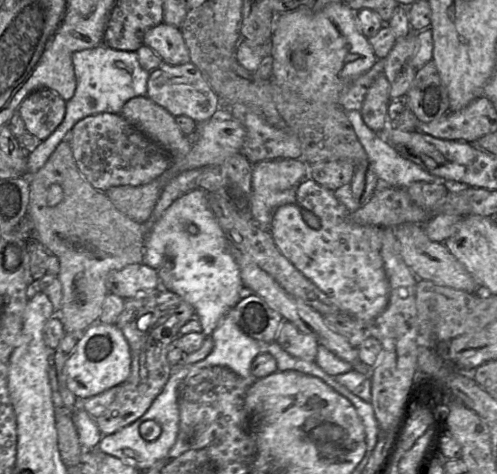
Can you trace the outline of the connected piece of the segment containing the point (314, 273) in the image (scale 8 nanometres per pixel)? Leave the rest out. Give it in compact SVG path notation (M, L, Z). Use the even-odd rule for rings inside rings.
M310 177L305 178L297 188L295 201L275 211L268 231L283 256L341 311L362 320L374 320L385 310L389 283L381 256L382 228L355 223L351 213L336 199L333 191ZM304 210L318 217L318 229L306 224Z

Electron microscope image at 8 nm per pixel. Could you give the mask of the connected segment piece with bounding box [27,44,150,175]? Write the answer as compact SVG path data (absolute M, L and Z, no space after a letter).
M104 44L95 48L77 51L72 55L77 87L74 96L66 102L66 115L57 129L30 154L27 159L29 175L35 174L48 161L62 142L65 135L81 119L99 114L120 114L123 106L130 99L147 96L147 83L150 73L144 70L133 51L112 49Z

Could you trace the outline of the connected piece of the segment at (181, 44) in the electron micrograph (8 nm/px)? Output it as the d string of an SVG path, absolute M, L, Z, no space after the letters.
M164 22L149 29L144 35L144 45L153 49L170 65L182 65L190 62L189 49L181 30Z

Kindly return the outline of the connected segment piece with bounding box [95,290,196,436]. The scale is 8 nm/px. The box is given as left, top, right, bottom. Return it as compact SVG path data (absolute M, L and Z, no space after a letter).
M154 290L125 300L124 309L116 323L131 351L131 372L119 386L114 401L101 417L96 418L102 436L118 432L142 417L162 392L171 376L167 354L170 344L178 338L180 329L196 318L194 307L170 291Z

